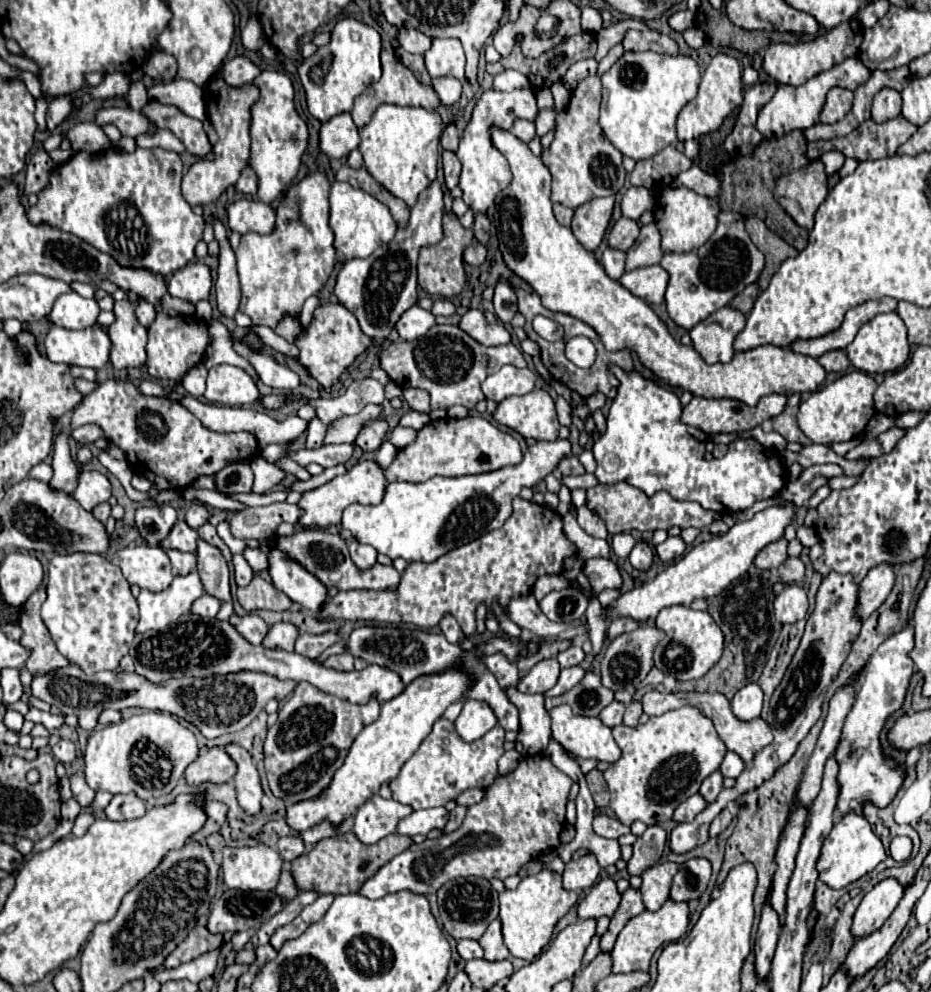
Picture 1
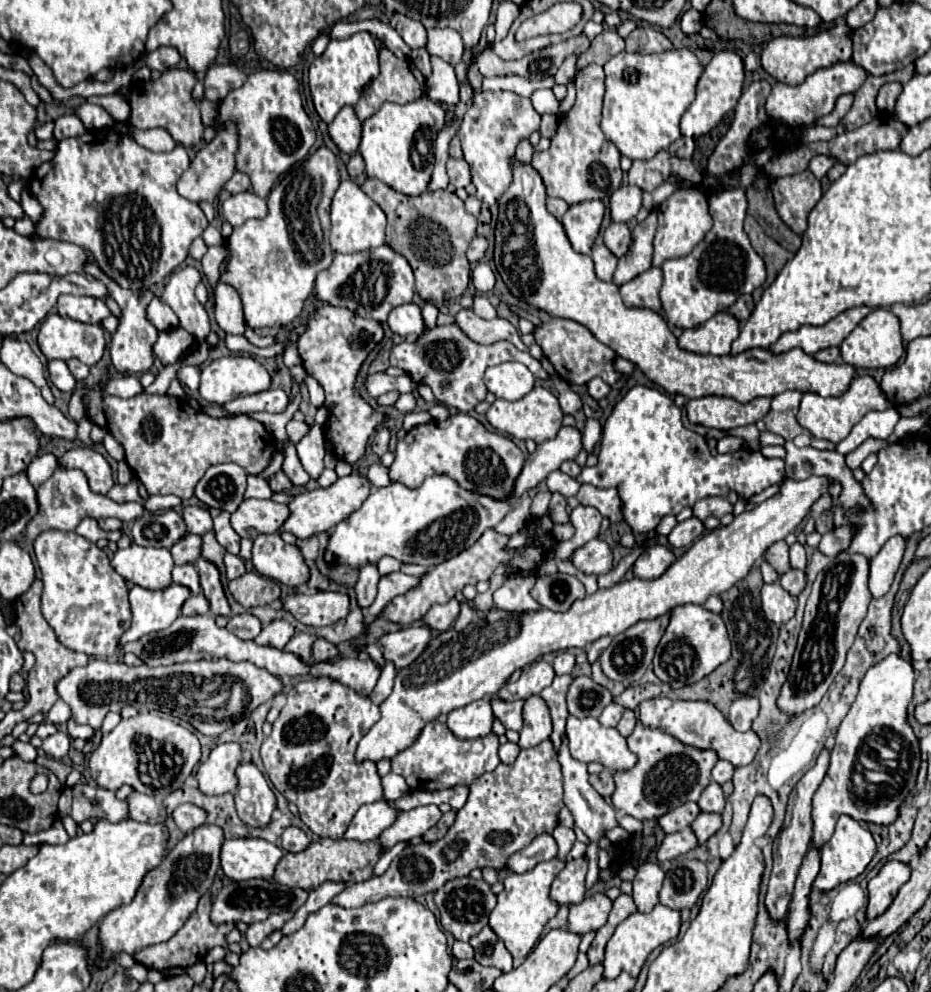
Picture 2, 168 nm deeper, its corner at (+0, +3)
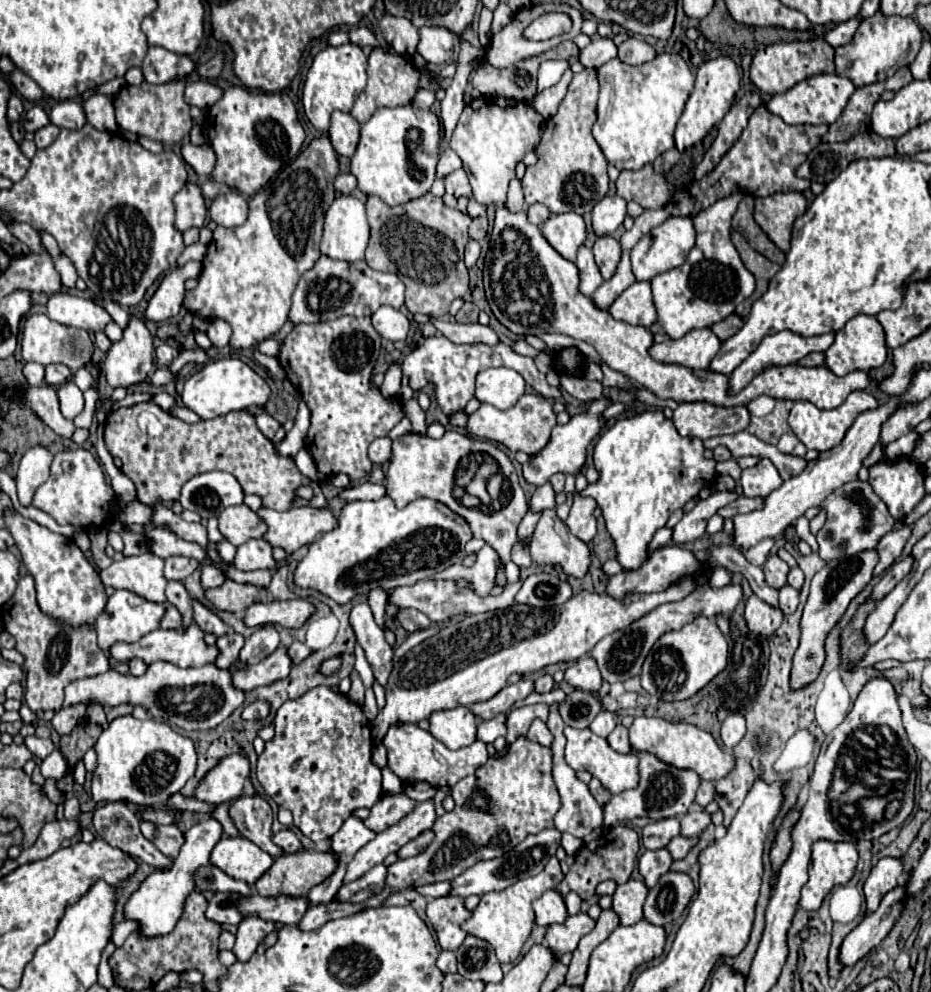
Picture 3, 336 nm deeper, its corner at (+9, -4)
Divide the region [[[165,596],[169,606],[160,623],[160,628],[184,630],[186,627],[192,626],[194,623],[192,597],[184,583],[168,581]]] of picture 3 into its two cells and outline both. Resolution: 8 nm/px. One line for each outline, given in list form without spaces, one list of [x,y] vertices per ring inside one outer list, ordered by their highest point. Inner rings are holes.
[[[168,581],[165,596],[169,604],[173,605],[181,613],[182,630],[192,626],[194,623],[192,597],[189,595],[184,583],[181,581]]]
[[[173,605],[167,607],[165,616],[160,623],[160,628],[162,629],[178,629],[182,630],[182,617],[181,613]]]

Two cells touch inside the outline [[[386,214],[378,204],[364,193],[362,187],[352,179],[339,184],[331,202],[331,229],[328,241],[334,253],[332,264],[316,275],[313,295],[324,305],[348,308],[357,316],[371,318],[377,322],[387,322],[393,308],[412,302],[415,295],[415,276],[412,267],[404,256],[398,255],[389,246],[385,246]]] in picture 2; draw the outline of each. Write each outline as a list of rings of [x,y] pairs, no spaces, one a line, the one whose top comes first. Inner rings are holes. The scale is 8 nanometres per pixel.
[[[352,179],[339,184],[331,202],[328,241],[333,253],[354,253],[385,245],[386,214]]]
[[[389,246],[354,253],[335,253],[332,264],[316,275],[313,295],[324,305],[348,308],[357,316],[387,322],[393,308],[412,302],[415,276],[404,256]]]

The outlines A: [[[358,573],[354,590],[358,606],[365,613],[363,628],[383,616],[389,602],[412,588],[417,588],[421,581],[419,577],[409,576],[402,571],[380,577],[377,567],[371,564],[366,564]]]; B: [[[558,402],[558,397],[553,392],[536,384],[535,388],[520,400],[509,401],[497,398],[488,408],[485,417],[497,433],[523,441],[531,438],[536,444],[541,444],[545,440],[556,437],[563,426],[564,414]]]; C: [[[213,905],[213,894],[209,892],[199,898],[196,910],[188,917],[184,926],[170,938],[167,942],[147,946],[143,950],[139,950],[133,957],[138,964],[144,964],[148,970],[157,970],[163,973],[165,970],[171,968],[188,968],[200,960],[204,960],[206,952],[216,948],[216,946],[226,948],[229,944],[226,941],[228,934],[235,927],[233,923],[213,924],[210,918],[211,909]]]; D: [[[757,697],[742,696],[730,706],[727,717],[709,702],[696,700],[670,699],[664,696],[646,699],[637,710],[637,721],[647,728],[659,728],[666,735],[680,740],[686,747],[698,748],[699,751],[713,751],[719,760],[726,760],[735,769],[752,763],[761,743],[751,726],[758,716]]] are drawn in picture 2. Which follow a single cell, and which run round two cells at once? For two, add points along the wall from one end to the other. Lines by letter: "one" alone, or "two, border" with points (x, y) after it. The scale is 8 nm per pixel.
A: two, border (380, 577), (376, 586), (376, 595), (369, 607), (364, 610)
B: one
C: one
D: two, border (727, 717), (727, 721), (737, 731), (747, 731), (750, 729)

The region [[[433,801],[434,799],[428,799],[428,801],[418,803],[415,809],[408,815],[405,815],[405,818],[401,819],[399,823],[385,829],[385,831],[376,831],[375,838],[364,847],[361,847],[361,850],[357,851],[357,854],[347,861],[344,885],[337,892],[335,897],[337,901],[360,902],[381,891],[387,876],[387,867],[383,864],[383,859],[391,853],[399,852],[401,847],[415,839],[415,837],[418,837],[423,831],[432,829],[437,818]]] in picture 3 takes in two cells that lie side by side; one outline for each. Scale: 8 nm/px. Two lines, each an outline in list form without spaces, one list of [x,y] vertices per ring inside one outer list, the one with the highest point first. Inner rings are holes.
[[[428,799],[428,801],[418,803],[415,809],[408,815],[405,815],[405,818],[401,819],[399,823],[385,829],[385,831],[376,831],[375,838],[369,841],[364,847],[361,847],[361,850],[357,851],[357,854],[355,854],[351,860],[347,861],[344,884],[361,878],[361,876],[369,872],[371,868],[383,863],[383,859],[389,854],[399,852],[401,847],[405,846],[409,841],[412,841],[412,839],[415,839],[415,837],[418,837],[423,831],[432,829],[437,818],[433,801],[434,799]]]
[[[381,863],[356,881],[341,886],[335,899],[341,902],[360,902],[381,891],[387,876],[387,867]]]

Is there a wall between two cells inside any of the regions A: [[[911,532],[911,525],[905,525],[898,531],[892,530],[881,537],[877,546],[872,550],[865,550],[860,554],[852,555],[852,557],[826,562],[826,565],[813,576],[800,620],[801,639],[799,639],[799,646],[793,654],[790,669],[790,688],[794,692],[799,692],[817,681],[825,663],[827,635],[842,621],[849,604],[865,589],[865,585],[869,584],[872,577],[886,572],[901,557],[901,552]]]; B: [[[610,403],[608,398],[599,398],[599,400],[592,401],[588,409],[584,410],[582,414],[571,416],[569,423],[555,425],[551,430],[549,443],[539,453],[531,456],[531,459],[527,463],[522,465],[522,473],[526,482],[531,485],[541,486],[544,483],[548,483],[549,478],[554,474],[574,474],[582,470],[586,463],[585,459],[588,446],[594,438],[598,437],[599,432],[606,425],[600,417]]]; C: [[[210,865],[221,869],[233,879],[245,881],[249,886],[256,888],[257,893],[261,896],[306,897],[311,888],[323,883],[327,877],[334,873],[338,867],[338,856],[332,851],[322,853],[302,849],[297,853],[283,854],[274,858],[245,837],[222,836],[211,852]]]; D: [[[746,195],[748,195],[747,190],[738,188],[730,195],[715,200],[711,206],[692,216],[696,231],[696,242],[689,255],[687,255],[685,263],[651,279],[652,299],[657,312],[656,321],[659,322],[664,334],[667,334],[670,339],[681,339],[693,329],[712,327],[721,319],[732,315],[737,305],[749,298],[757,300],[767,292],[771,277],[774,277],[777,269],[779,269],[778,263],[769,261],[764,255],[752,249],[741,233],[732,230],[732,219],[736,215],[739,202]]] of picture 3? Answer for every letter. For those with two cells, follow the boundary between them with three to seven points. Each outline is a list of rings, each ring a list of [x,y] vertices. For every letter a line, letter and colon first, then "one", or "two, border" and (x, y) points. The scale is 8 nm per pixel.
A: two, border (874, 548), (877, 553), (877, 562), (872, 568), (874, 576)
B: one
C: two, border (274, 858), (265, 872), (253, 886)
D: two, border (732, 230), (730, 232), (730, 241), (742, 263), (755, 280), (752, 297)

